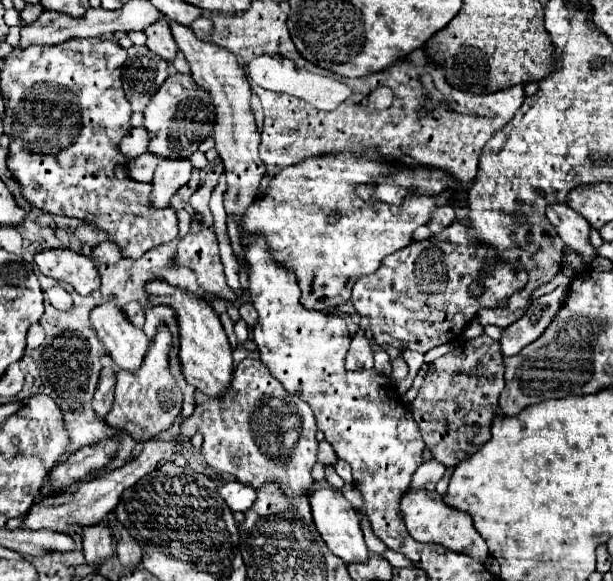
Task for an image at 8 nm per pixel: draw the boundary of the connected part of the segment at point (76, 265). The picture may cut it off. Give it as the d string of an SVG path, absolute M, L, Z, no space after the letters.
M46 249L34 255L34 261L46 277L70 283L76 293L88 295L100 287L100 275L92 259L70 249Z

